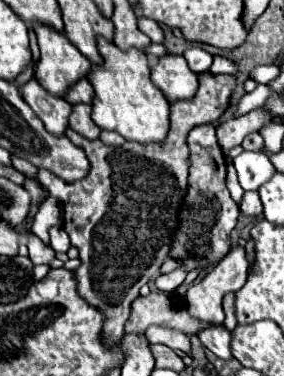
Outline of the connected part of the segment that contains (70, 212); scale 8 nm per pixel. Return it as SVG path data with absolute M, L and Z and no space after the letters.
M199 74L199 90L191 100L177 100L171 104L171 128L167 138L161 144L137 144L125 142L119 148L105 146L101 140L87 140L79 136L75 130L67 128L65 136L75 142L81 150L85 150L91 170L87 178L79 182L63 182L49 170L39 170L39 182L63 204L63 228L67 230L71 244L79 248L81 266L75 270L75 278L79 282L79 294L95 308L99 308L107 316L105 336L109 342L123 338L123 324L129 316L129 304L139 296L139 288L153 280L159 274L163 260L171 250L171 236L179 226L179 212L187 194L187 174L189 174L189 148L187 148L187 132L201 124L215 124L229 108L231 92L235 90L233 74Z

